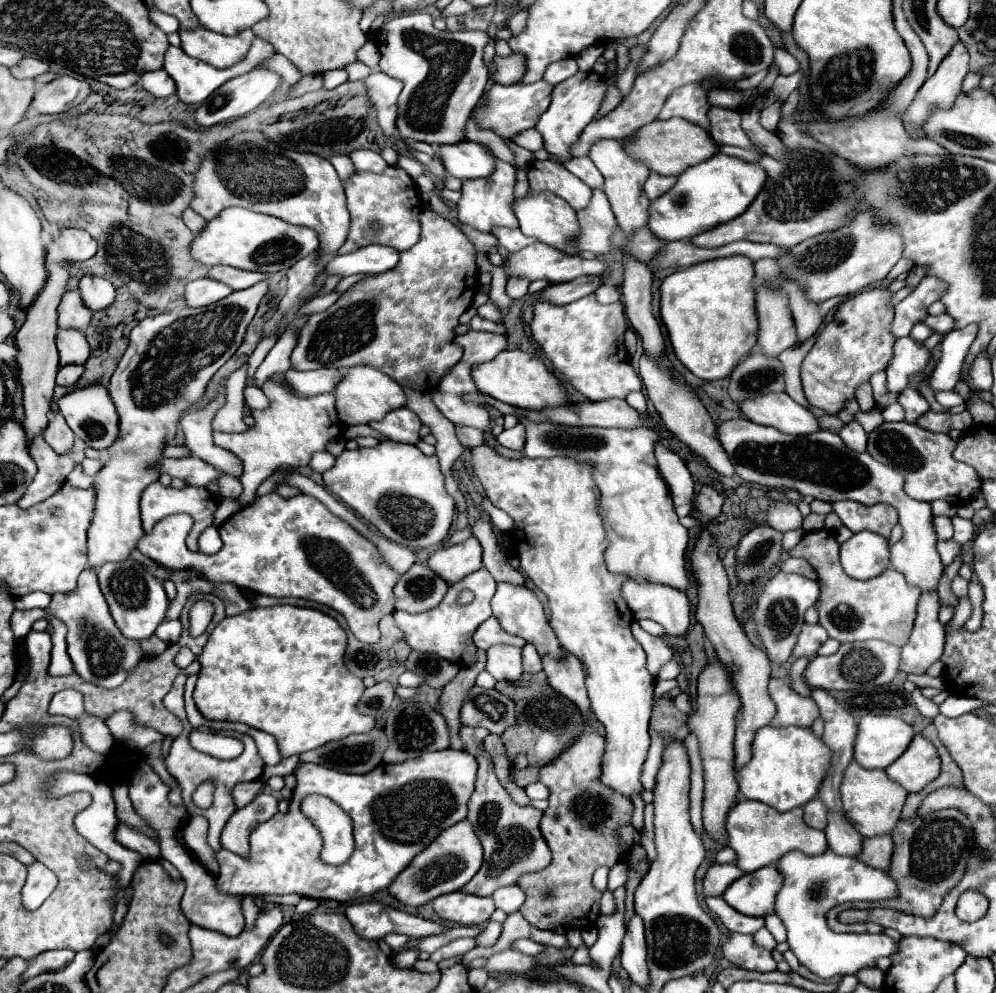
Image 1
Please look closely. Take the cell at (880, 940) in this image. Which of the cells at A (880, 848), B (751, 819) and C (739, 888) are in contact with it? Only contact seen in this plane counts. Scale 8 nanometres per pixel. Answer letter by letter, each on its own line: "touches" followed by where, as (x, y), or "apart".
A: touches (870, 866)
B: touches (803, 853)
C: touches (781, 886)

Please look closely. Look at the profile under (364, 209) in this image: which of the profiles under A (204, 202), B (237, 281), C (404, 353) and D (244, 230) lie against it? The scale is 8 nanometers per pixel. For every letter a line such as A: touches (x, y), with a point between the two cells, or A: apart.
A: touches (350, 216)
B: apart
C: touches (420, 231)
D: apart

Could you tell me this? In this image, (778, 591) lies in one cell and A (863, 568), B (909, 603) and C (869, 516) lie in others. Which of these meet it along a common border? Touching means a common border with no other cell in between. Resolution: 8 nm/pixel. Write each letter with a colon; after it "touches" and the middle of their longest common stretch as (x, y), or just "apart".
A: apart
B: touches (820, 594)
C: apart

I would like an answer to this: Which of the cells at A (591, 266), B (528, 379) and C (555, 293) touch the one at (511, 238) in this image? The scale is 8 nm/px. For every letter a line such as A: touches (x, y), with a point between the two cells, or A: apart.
A: touches (523, 247)
B: apart
C: apart

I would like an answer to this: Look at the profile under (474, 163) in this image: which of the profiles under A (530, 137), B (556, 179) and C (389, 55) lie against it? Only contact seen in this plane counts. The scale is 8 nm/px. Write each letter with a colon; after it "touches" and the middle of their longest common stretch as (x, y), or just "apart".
A: apart
B: apart
C: touches (451, 143)

